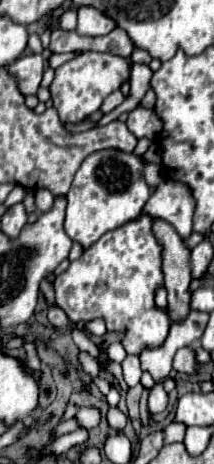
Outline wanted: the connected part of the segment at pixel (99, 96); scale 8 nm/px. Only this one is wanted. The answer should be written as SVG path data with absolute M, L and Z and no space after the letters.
M81 51L75 59L67 61L59 69L55 69L55 79L51 83L51 99L61 117L61 121L81 123L87 115L95 113L103 99L121 89L123 83L131 79L131 61L127 57L117 57L113 53L95 53L95 51Z

